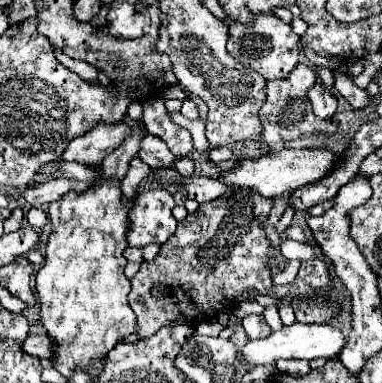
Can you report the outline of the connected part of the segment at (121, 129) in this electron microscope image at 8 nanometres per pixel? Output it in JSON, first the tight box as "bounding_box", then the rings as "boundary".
{"bounding_box":[61,123,129,165],"boundary":[[[101,123],[101,127],[95,127],[93,131],[87,131],[85,135],[73,139],[65,153],[61,155],[61,161],[77,161],[81,165],[99,165],[111,151],[115,151],[121,141],[129,135],[129,127],[125,123],[119,123],[117,127],[107,127]]]}

